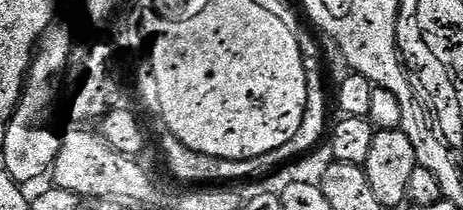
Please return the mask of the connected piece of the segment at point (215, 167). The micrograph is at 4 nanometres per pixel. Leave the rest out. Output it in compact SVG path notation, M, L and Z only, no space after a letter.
M316 34L300 36L301 49L305 56L305 72L307 73L307 105L303 113L303 125L299 125L299 129L295 133L295 137L291 137L291 141L287 141L287 145L279 145L279 149L275 149L271 153L263 153L254 159L224 159L223 157L207 157L207 153L195 153L195 149L187 149L187 145L183 145L173 135L168 133L162 134L161 139L161 155L165 158L165 167L178 179L181 183L195 183L191 185L229 185L234 181L261 181L264 175L272 173L276 167L281 167L284 163L289 163L292 159L297 159L300 155L305 155L317 142L324 140L327 135L327 123L325 127L325 118L329 115L329 103L331 107L331 99L325 96L325 85L327 86L327 75L323 70L323 59L317 50L319 47L319 39Z

